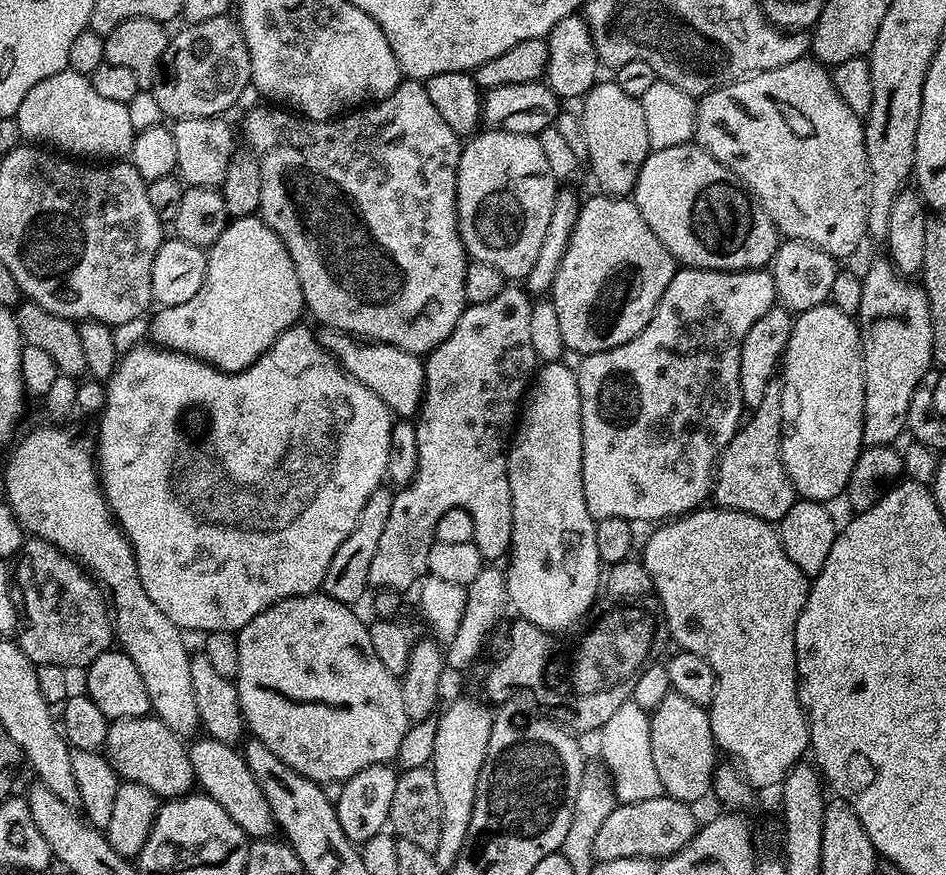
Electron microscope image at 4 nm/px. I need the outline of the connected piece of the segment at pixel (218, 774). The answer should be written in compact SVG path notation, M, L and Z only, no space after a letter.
M211 738L200 739L193 739L187 749L196 784L204 787L201 788L203 795L214 798L214 802L218 802L218 806L222 806L222 810L226 810L250 838L271 837L274 832L272 811L266 802L266 794L262 794L262 786L254 782L254 774L250 774L243 755L231 744Z

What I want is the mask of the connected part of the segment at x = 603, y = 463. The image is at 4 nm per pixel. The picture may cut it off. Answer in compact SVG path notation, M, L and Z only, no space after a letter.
M681 267L674 274L670 286L666 286L666 294L662 294L662 298L654 310L654 318L650 318L650 322L642 330L642 334L630 338L630 342L626 342L622 346L611 348L605 352L595 352L594 354L590 354L581 359L580 366L576 369L576 377L578 378L580 401L582 402L582 490L584 491L584 497L586 498L586 510L590 510L593 520L622 518L629 522L637 522L636 520L656 520L652 522L664 522L669 518L679 518L701 507L701 505L707 501L704 500L707 496L709 499L710 491L714 486L714 473L717 471L720 455L724 453L724 448L730 442L730 438L734 438L734 434L741 427L742 417L746 412L744 399L742 398L742 386L740 385L740 351L742 350L742 342L746 338L746 334L750 334L750 326L754 326L754 322L758 322L758 318L762 318L762 314L766 314L770 311L776 303L777 298L776 291L774 290L774 278L772 277L771 271L751 268L745 272L715 272L715 270L706 270L705 268Z

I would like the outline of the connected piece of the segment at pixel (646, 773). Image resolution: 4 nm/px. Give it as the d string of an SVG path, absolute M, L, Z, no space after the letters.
M629 700L599 729L600 760L608 771L617 803L642 802L660 797L664 793L658 770L655 769L654 754L651 753L650 720L651 717L645 709Z

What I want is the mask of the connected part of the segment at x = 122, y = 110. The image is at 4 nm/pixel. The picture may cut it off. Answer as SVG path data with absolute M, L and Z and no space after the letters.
M71 70L42 78L42 82L38 82L38 86L34 86L30 94L22 98L22 106L18 106L14 118L25 141L51 146L76 158L97 156L100 159L97 161L112 162L127 157L132 150L134 131L128 106L102 98L102 94L94 90L89 77Z

